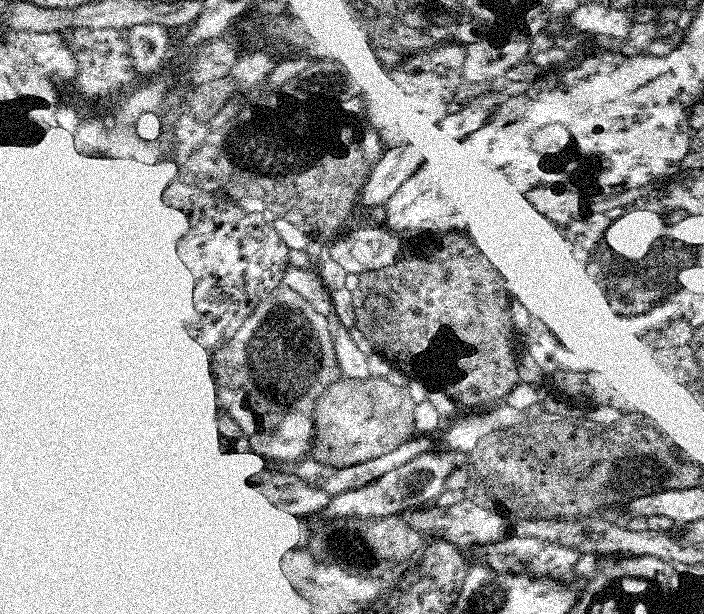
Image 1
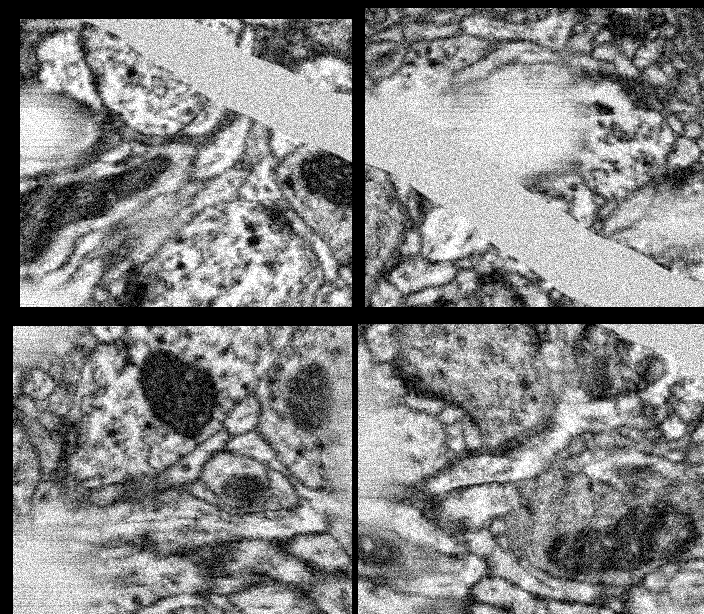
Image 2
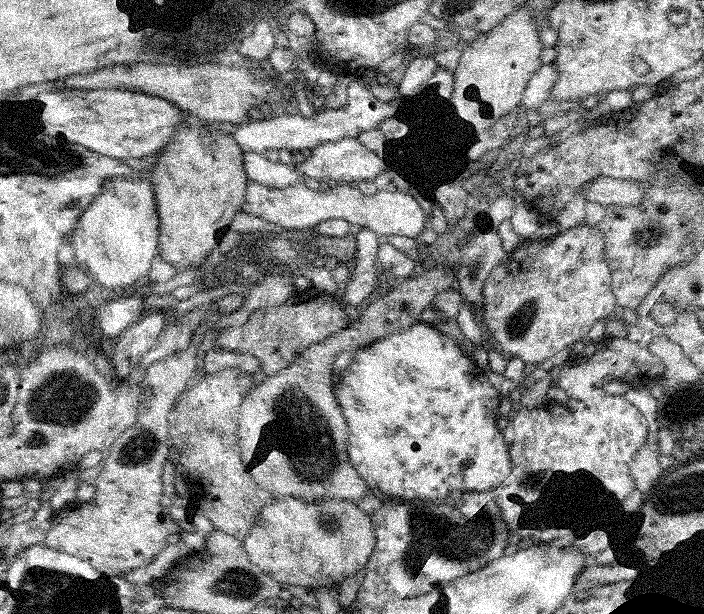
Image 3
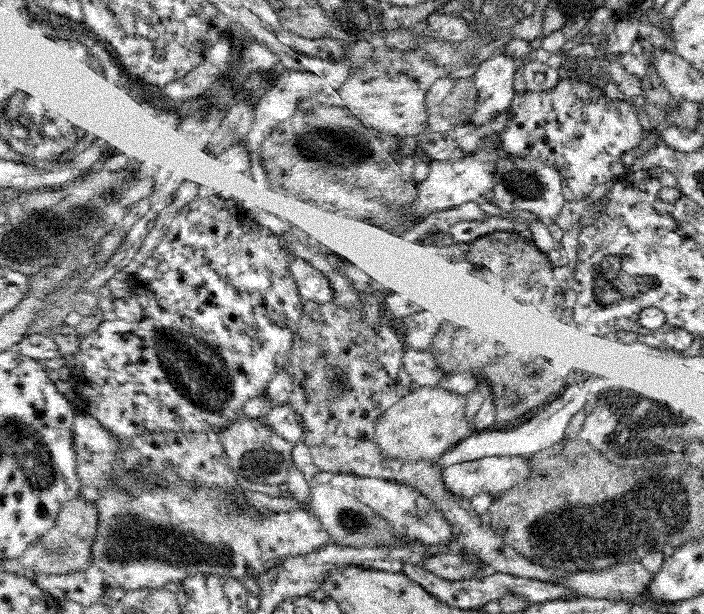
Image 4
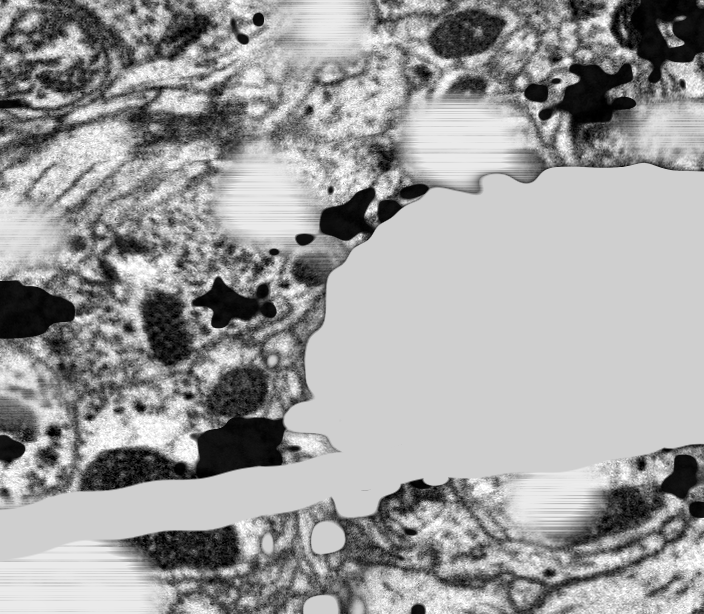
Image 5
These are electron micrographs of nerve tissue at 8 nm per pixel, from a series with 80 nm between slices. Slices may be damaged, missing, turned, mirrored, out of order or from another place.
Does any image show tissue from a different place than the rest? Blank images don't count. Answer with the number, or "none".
3

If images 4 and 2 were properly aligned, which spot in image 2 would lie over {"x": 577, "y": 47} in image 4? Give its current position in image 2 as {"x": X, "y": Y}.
{"x": 604, "y": 62}

